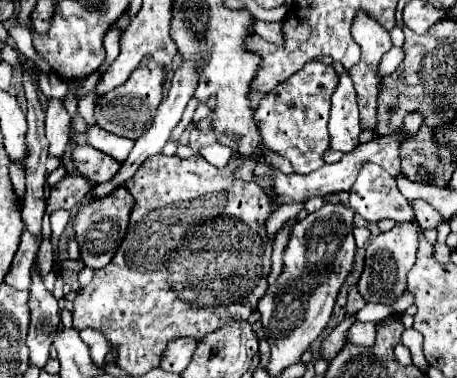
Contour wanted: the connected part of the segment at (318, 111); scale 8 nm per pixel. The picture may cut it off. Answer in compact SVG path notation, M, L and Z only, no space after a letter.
M311 60L297 74L269 92L255 108L262 143L273 152L285 156L293 164L297 174L315 172L325 164L323 154L331 148L327 120L331 96L337 88L337 76L339 74L333 70L333 66Z

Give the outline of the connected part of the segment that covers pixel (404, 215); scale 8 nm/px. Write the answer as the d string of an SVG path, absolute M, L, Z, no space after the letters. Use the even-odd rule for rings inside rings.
M365 164L365 168L361 168L349 194L347 204L367 222L379 222L383 218L415 222L413 208L397 190L395 178L377 164Z

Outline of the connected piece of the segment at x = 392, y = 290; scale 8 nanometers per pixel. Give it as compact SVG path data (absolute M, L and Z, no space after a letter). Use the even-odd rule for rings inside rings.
M397 224L389 232L383 232L377 238L373 238L365 256L365 270L357 282L357 290L365 298L365 302L391 306L405 292L407 272L415 264L415 254L417 254L417 224Z

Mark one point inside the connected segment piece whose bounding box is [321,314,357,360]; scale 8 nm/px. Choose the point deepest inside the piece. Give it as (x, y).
(335, 341)

